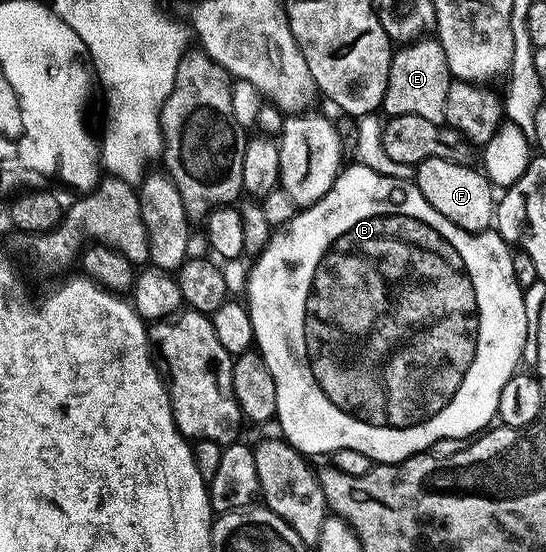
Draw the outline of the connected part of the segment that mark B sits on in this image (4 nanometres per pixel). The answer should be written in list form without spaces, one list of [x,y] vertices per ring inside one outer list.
[[[360,163],[352,164],[346,164],[342,168],[331,187],[331,191],[327,191],[327,195],[323,195],[323,199],[319,199],[314,205],[297,211],[285,225],[270,233],[265,249],[255,257],[252,262],[254,265],[249,269],[249,278],[245,281],[246,298],[244,297],[244,300],[247,302],[247,308],[251,315],[251,327],[253,328],[256,352],[260,353],[262,359],[267,363],[267,371],[271,371],[271,379],[275,381],[275,403],[277,404],[275,421],[276,424],[281,424],[280,436],[302,455],[310,455],[309,453],[332,455],[340,449],[350,449],[351,451],[363,451],[363,455],[367,455],[370,462],[390,465],[396,461],[414,457],[417,453],[432,450],[434,448],[432,445],[436,441],[458,440],[457,442],[460,442],[462,439],[476,438],[478,434],[488,430],[494,424],[497,417],[497,408],[499,407],[499,391],[503,391],[507,379],[511,379],[513,374],[518,372],[520,365],[517,364],[520,363],[521,357],[523,358],[525,353],[525,340],[527,339],[527,311],[523,311],[525,294],[516,282],[513,271],[513,253],[507,242],[501,238],[500,233],[496,231],[486,231],[484,233],[463,231],[459,227],[455,227],[455,223],[451,223],[451,219],[443,219],[443,215],[439,215],[439,211],[435,211],[435,207],[431,207],[431,203],[427,203],[427,199],[423,199],[423,191],[419,191],[419,187],[412,180],[404,181],[401,178],[388,177]]]

